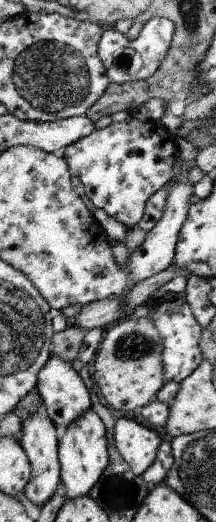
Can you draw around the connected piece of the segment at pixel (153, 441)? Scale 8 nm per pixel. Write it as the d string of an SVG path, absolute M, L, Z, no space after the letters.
M123 416L116 420L113 436L123 460L137 476L142 476L156 459L162 441L158 433L132 417Z

